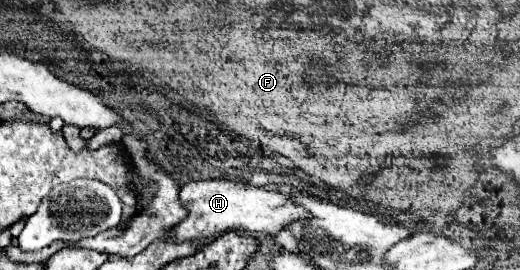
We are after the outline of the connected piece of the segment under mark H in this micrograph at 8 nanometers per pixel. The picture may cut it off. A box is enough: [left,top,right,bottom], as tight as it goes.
[168,179,312,241]

